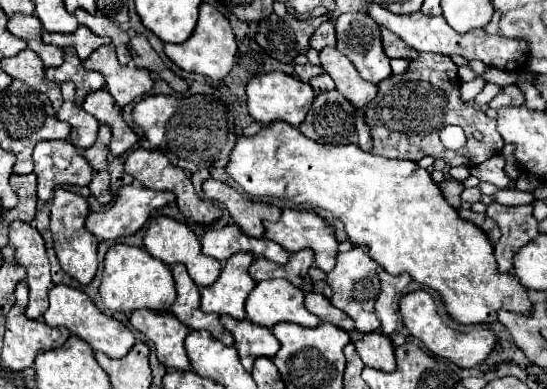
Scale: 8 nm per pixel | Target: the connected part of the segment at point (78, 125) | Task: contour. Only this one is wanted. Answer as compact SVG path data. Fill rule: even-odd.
M65 82L61 84L61 94L63 94L63 106L59 108L57 112L57 118L71 124L71 134L69 134L69 142L79 148L79 150L85 150L89 148L95 138L97 138L97 128L99 128L99 122L87 114L81 106L75 104L75 84L71 82Z

